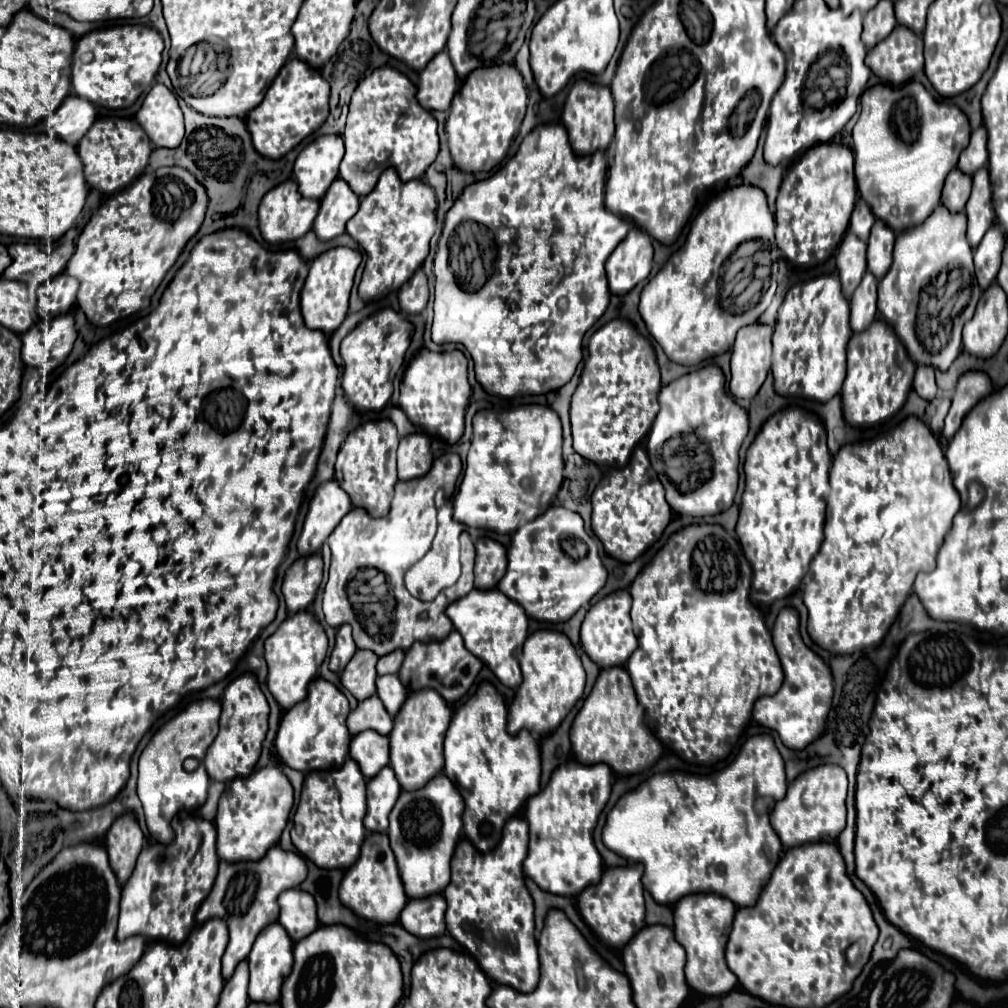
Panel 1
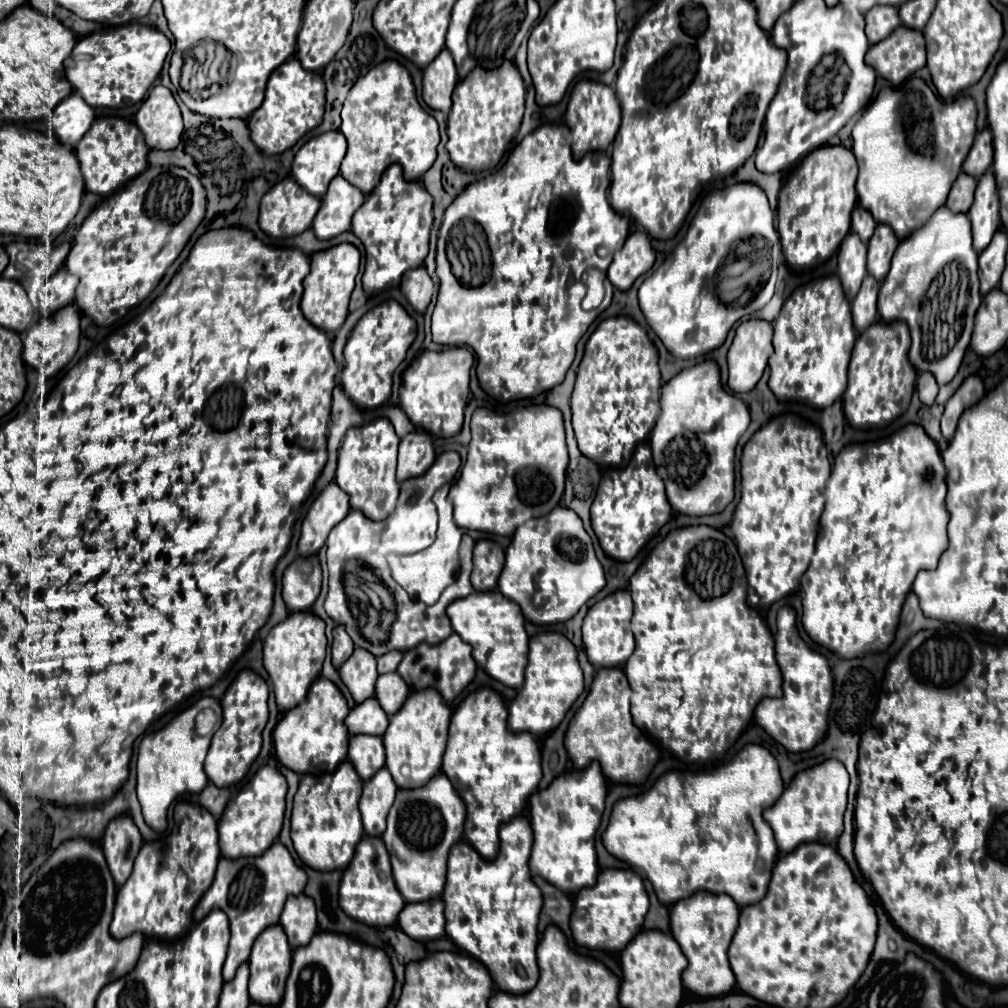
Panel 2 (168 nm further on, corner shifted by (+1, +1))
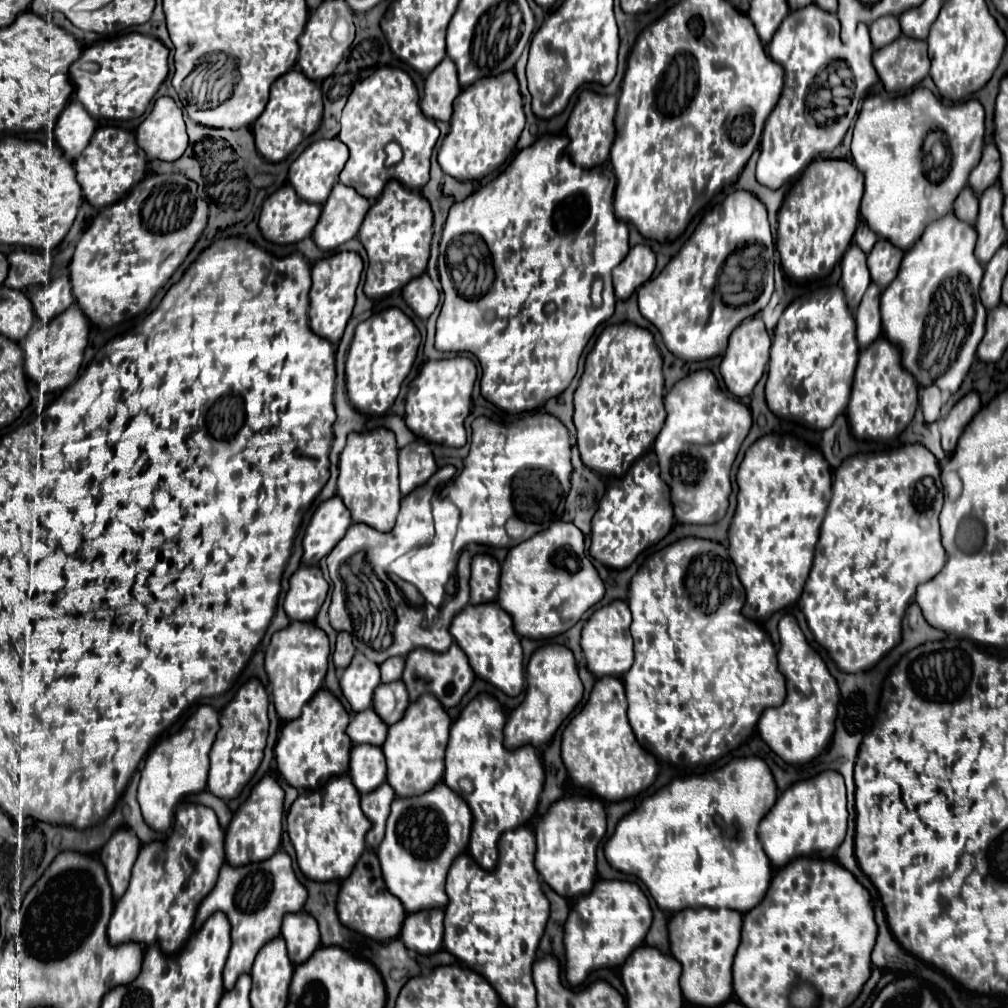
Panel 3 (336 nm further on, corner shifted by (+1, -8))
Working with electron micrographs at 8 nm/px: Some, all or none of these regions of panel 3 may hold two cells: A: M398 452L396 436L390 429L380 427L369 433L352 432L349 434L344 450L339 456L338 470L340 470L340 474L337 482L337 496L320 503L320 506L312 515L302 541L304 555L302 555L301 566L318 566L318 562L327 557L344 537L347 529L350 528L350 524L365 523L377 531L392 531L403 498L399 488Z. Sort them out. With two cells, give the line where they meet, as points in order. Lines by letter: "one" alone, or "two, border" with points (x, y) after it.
A: two, border (336, 496), (349, 510), (353, 522)

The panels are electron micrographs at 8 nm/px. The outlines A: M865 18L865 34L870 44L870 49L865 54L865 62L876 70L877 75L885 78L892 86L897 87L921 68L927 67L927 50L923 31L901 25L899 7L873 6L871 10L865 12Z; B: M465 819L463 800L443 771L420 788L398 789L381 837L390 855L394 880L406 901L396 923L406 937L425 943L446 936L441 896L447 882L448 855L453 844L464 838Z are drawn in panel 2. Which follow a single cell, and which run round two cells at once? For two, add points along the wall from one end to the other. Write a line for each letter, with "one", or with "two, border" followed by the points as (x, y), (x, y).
A: two, border (900, 25), (888, 35), (870, 45)
B: two, border (440, 899), (415, 900), (406, 903)

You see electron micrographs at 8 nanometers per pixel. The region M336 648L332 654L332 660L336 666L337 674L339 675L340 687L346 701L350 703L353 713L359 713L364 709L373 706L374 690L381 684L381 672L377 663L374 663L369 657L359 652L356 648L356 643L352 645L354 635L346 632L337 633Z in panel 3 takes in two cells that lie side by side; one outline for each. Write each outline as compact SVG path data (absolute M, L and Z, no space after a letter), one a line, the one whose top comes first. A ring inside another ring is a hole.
M346 632L337 633L336 648L332 654L332 660L336 666L338 675L343 674L343 671L347 669L348 665L352 662L355 652L357 652L356 643L352 645L352 640L355 639L354 635Z
M355 652L352 662L343 674L339 675L340 687L353 713L359 713L373 706L374 690L381 684L381 672L362 652Z

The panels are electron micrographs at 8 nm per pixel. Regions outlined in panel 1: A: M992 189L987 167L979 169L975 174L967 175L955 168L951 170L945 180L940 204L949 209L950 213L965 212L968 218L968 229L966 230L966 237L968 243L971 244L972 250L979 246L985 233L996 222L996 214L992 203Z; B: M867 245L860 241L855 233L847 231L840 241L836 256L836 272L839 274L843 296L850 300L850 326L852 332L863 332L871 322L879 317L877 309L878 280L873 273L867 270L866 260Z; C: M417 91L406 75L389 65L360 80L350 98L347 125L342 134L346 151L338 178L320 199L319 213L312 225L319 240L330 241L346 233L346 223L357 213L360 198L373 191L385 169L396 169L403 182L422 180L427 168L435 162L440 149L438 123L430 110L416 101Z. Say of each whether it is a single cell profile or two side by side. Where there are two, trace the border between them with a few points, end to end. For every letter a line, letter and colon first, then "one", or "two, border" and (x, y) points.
A: two, border (972, 176), (970, 195), (965, 203), (964, 211)
B: two, border (866, 269), (858, 284), (850, 299)
C: two, border (338, 178), (342, 178), (359, 198)

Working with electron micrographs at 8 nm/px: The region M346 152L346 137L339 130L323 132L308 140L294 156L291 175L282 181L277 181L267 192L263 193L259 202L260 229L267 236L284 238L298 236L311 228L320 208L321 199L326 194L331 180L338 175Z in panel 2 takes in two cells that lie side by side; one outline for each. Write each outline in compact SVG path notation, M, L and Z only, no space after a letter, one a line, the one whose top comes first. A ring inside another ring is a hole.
M323 132L315 138L308 140L294 156L292 162L291 177L294 177L296 183L300 185L311 196L317 196L322 199L326 194L328 186L333 178L338 175L341 168L342 159L347 152L346 137L342 132Z
M286 177L282 181L277 181L267 192L263 193L259 202L260 229L267 236L273 238L295 237L312 227L312 222L318 212L321 199L311 196L304 188L296 183L294 177Z

